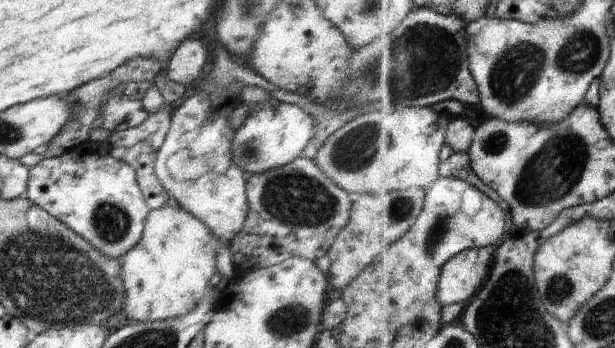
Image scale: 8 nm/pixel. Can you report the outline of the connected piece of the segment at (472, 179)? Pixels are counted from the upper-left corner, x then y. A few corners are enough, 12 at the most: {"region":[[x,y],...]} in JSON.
{"region":[[458,153],[441,162],[445,177],[459,178],[476,185],[504,210],[509,201],[487,185],[472,166],[469,153]]}

